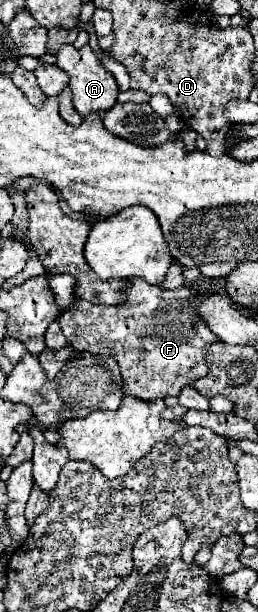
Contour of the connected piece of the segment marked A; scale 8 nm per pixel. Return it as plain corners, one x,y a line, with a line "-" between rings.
62,45
56,53
56,59
58,59
56,65
70,75
70,89
74,93
72,101
74,101
76,111
82,117
96,113
96,111
108,111
116,103
116,95
118,95
116,79
112,77
112,73
104,69
104,65
100,63
100,59
96,57
90,45
84,45
82,49
76,49
74,45

